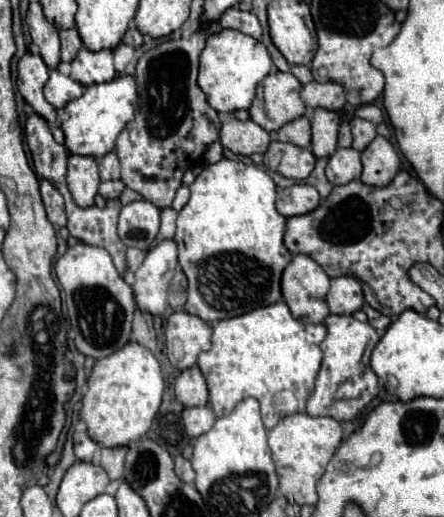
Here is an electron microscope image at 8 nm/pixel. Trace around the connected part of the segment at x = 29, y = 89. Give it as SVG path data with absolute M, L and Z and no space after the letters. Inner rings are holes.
M27 51L17 63L17 89L41 117L53 121L57 111L43 97L43 87L47 79L49 79L49 69L43 63L43 59Z

